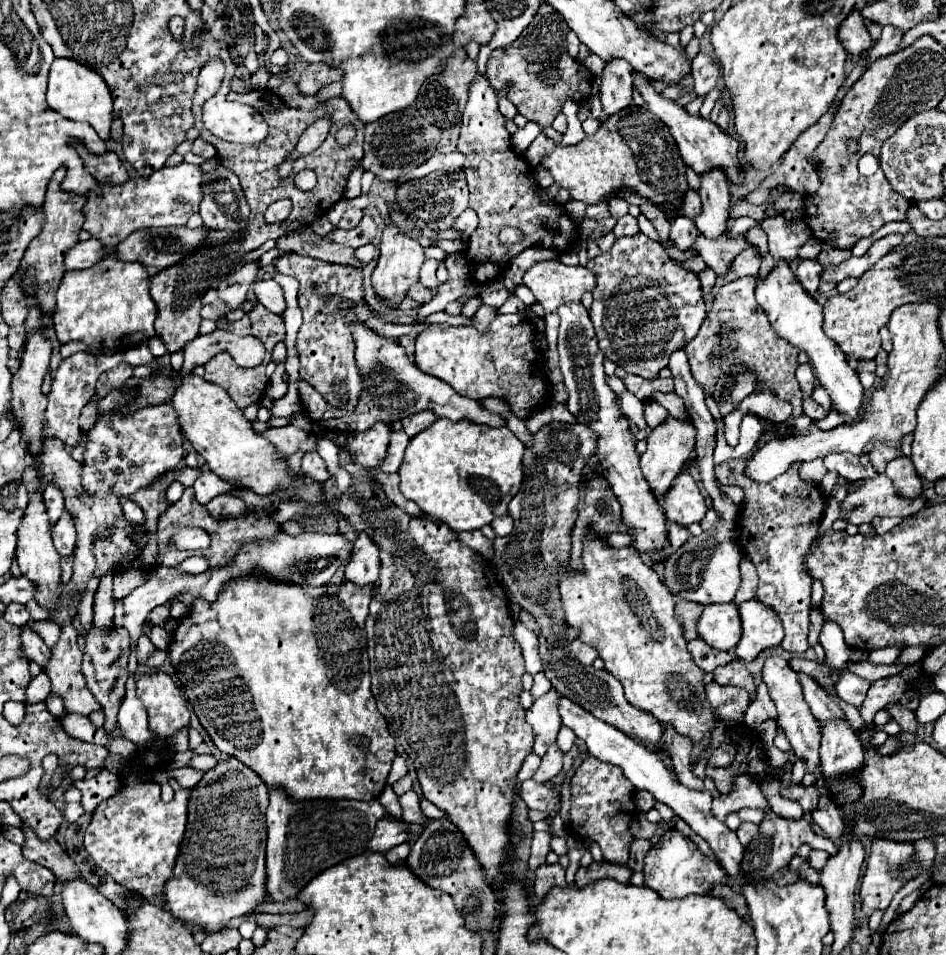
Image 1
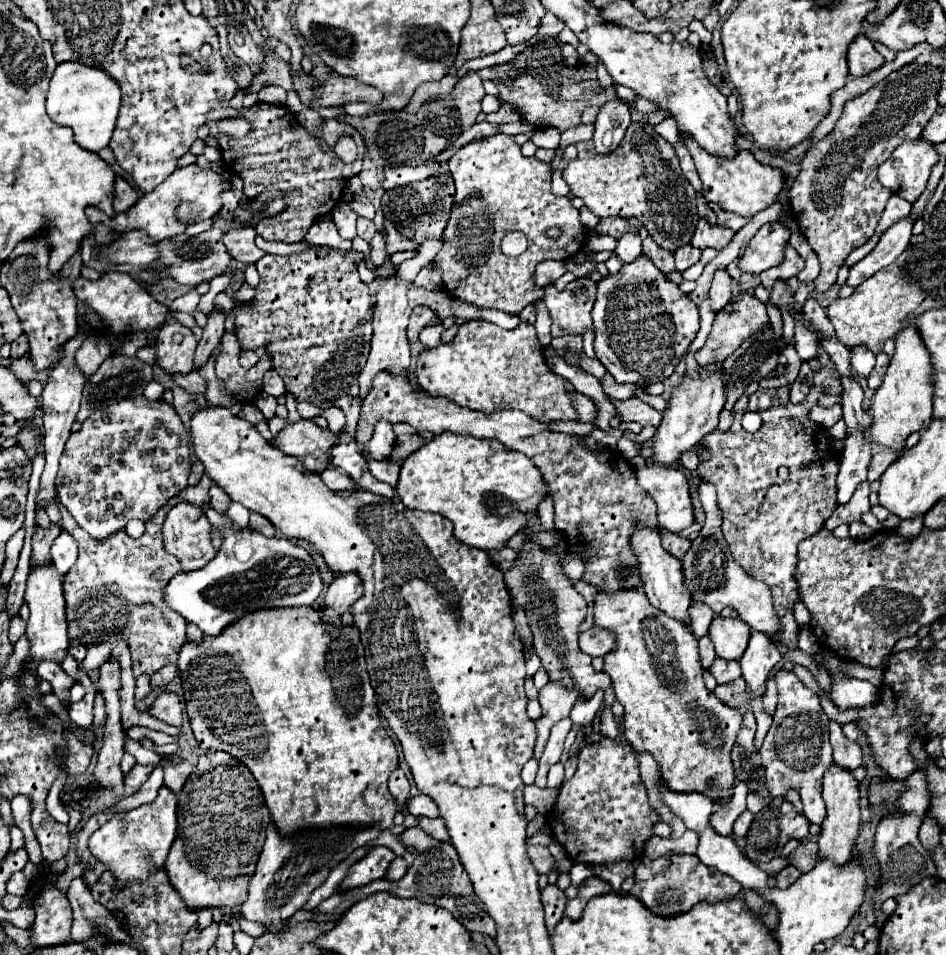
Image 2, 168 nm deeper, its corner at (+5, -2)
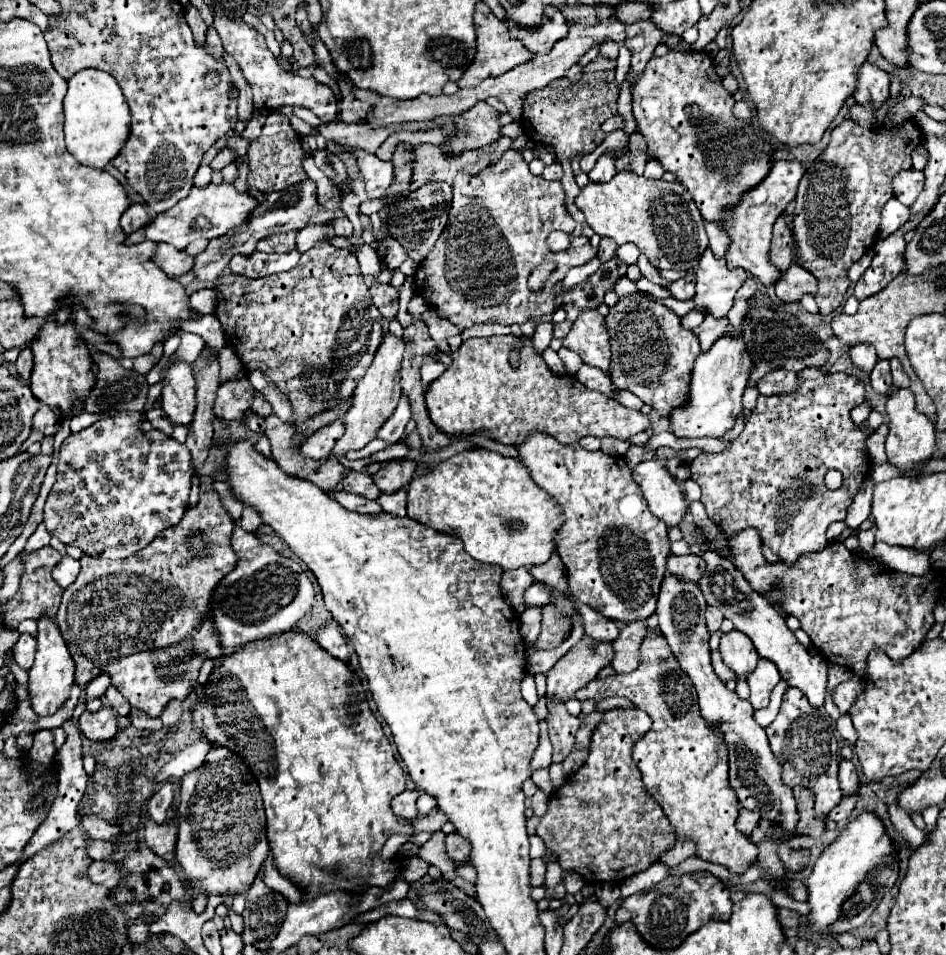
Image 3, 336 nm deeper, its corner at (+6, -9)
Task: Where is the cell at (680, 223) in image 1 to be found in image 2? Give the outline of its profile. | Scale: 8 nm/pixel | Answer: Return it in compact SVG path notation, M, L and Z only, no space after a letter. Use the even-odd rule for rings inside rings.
M690 243L686 247L678 247L678 251L674 251L674 257L676 257L676 269L678 271L684 271L688 267L692 267L698 259L700 259L700 253L696 247L692 247Z

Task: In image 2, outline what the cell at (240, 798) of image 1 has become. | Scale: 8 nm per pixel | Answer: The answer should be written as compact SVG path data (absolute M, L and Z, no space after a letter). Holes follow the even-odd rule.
M208 751L176 797L178 835L164 863L172 887L194 911L242 905L248 897L250 875L232 877L230 871L256 867L270 821L270 811L254 775L232 755Z

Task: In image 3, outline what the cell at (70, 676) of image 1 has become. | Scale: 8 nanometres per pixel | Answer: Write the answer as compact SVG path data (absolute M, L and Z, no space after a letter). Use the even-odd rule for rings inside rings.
M107 710L107 716L83 712L79 718L79 730L93 742L111 740L117 734L117 714L113 710Z

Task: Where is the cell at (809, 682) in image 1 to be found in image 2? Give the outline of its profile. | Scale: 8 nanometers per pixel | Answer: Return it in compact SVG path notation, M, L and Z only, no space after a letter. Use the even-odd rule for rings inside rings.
M828 721L828 731L830 731L830 745L834 749L834 761L840 767L854 771L862 763L862 747L856 741L850 741L842 733L842 725L836 721Z

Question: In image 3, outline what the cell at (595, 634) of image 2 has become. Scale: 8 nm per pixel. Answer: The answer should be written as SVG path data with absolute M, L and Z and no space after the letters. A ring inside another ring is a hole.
M631 622L621 628L619 638L613 642L615 658L613 658L611 666L615 668L615 672L625 674L625 672L637 668L637 662L641 660L639 648L641 648L641 642L645 640L645 634L649 630L653 630L649 626L649 622Z

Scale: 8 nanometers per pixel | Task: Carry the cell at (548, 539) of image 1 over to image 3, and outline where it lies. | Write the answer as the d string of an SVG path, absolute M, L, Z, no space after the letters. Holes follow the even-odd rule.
M551 604L543 606L541 612L543 612L543 626L541 626L541 634L533 646L543 648L543 650L557 648L567 638L569 620L563 618L561 612Z

